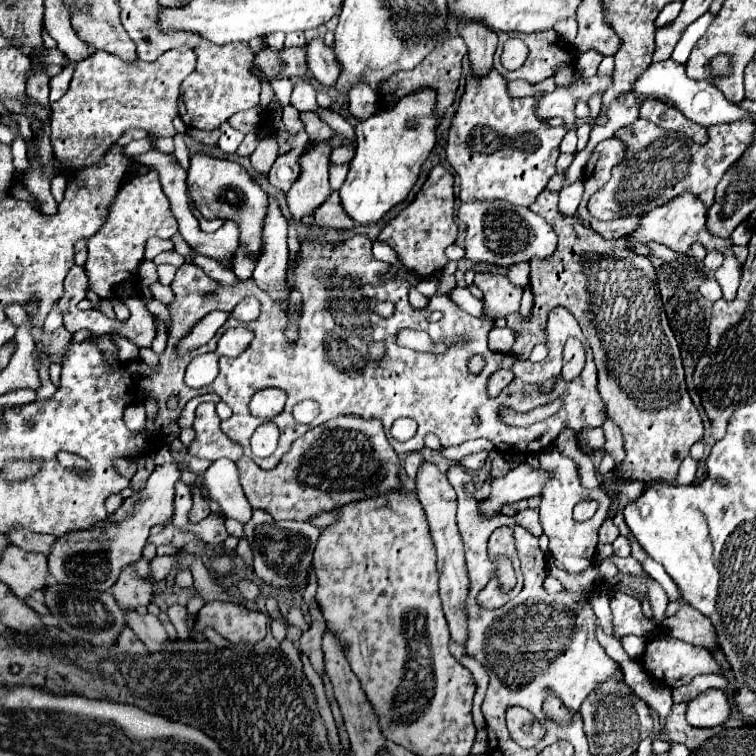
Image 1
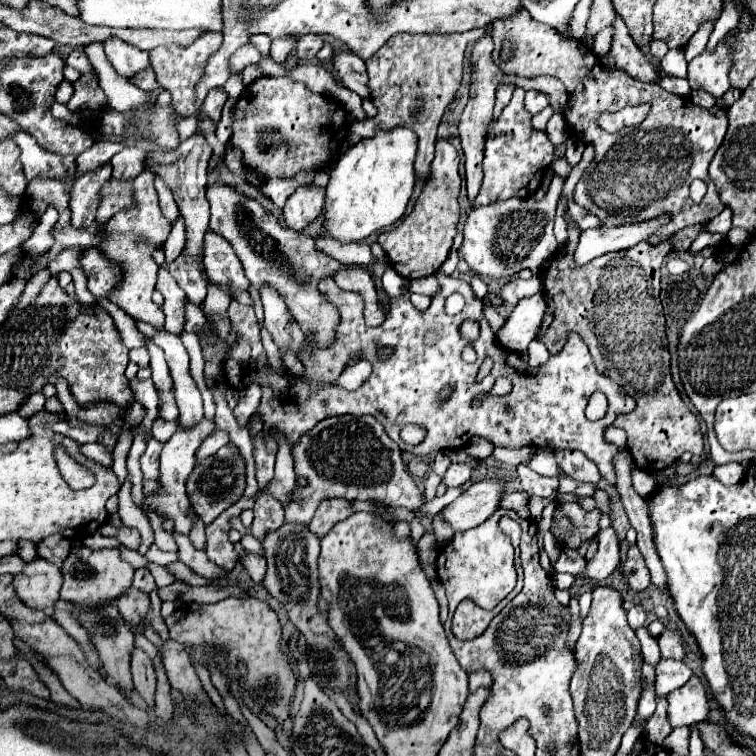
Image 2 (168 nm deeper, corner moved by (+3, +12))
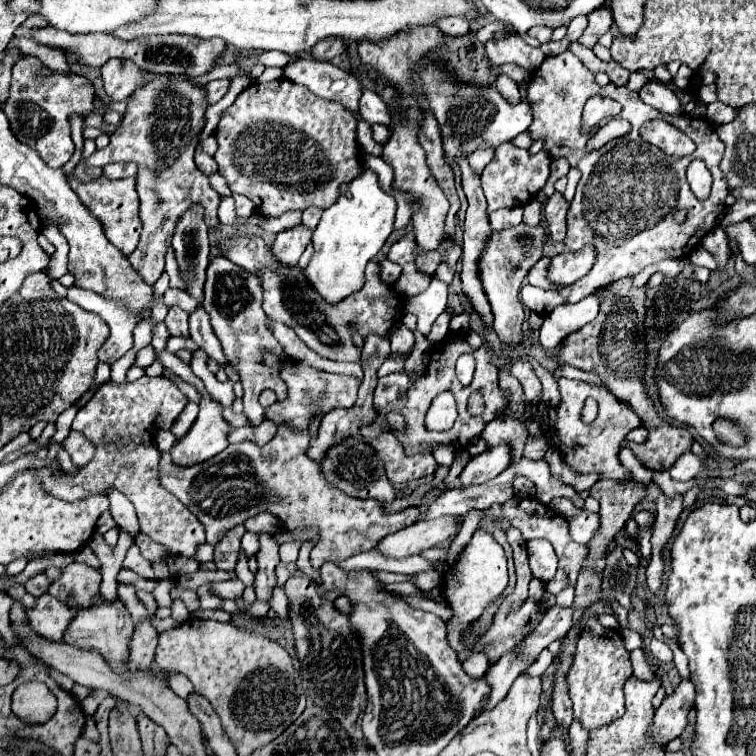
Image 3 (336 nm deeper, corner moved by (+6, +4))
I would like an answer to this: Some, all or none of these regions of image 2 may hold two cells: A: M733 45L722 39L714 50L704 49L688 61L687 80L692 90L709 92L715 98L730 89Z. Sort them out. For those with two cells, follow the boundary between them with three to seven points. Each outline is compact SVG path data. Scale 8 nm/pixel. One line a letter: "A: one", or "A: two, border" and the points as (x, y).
A: one

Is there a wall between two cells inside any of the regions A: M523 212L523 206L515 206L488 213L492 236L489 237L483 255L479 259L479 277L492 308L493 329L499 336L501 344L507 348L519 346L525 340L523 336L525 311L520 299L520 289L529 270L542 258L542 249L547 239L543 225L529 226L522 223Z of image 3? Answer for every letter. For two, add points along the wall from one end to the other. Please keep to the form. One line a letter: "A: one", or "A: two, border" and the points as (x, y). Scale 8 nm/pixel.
A: two, border (521, 223), (502, 230), (492, 231)

